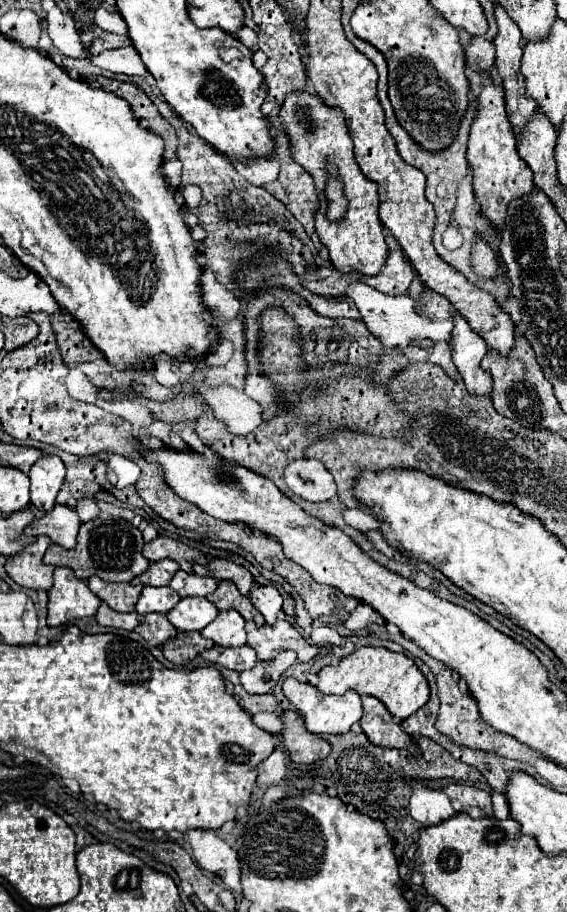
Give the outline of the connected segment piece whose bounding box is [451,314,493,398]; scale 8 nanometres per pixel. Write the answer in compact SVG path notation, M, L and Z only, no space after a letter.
M455 314L455 328L451 332L451 350L453 362L459 374L463 376L469 394L491 398L493 392L491 374L481 368L481 360L489 352L489 346L485 344L485 340L481 340L477 332L471 330L467 320L459 314Z

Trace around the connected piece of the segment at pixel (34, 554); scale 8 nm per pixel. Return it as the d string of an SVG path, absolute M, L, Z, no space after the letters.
M37 536L37 540L23 548L23 552L7 558L7 574L25 588L49 590L53 586L53 566L43 564L43 554L49 548L51 540L47 536Z

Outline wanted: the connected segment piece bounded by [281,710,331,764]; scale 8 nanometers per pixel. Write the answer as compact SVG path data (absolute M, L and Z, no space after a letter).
M287 710L281 714L281 720L285 722L285 732L283 732L283 744L291 754L291 760L297 764L311 764L317 760L323 760L331 752L331 744L325 742L321 736L307 732L303 718Z

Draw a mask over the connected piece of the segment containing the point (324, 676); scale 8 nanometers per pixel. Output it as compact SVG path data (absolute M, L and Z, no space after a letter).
M357 648L347 658L339 660L335 666L325 666L319 672L319 684L317 688L323 694L343 694L347 690L355 690L357 694L367 694L379 698L387 710L403 722L407 716L417 712L427 700L429 700L429 684L417 664L407 658L405 654L391 652L387 648Z

